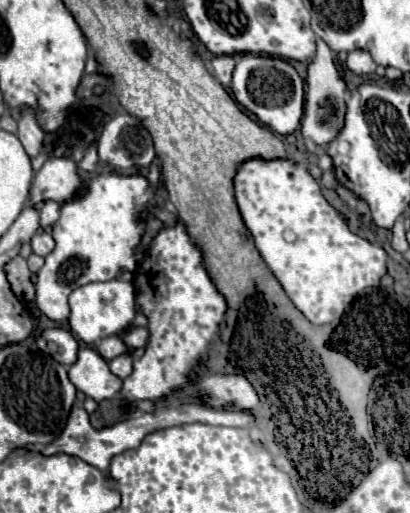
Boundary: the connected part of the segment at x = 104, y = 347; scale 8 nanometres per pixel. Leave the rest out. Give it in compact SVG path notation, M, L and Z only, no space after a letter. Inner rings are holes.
M110 336L110 338L100 340L100 344L96 346L96 350L98 350L100 356L104 356L104 360L112 360L112 358L116 358L116 356L120 356L120 354L130 352L130 348L128 348L128 346L124 344L124 340L118 338L118 336Z

